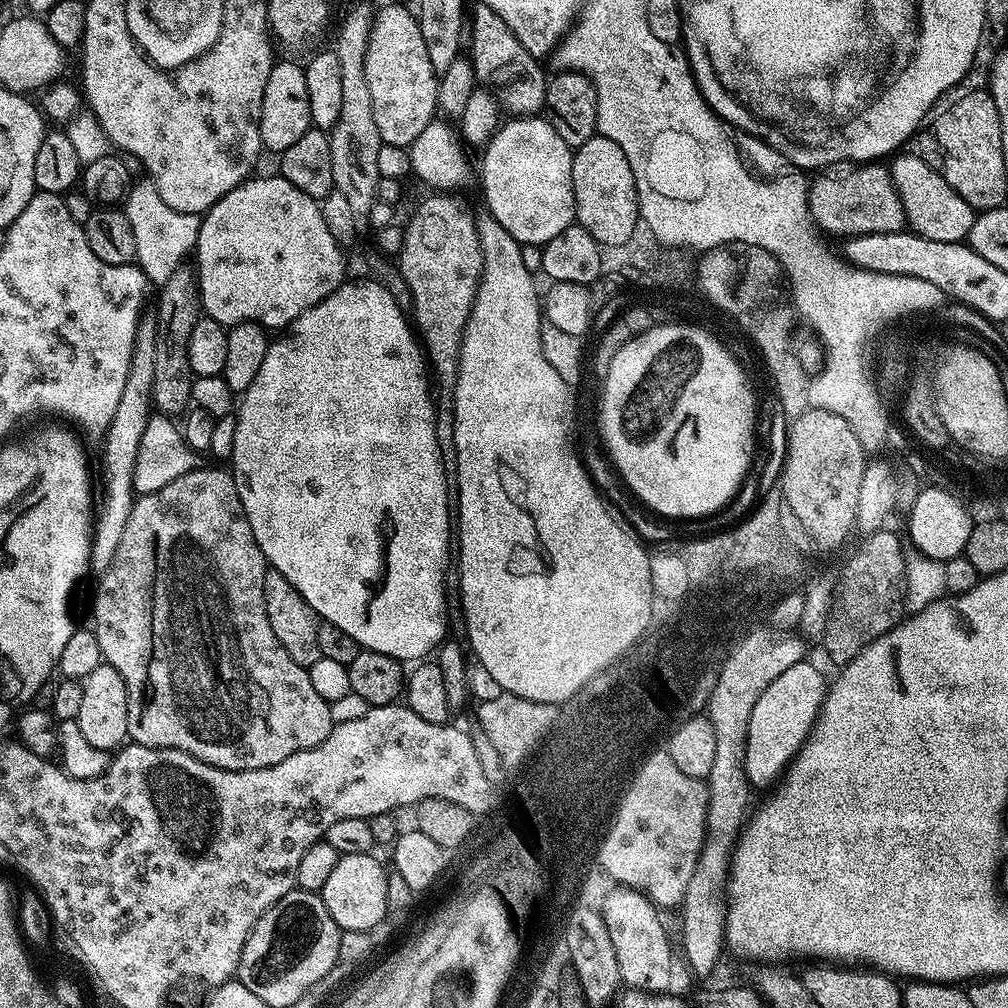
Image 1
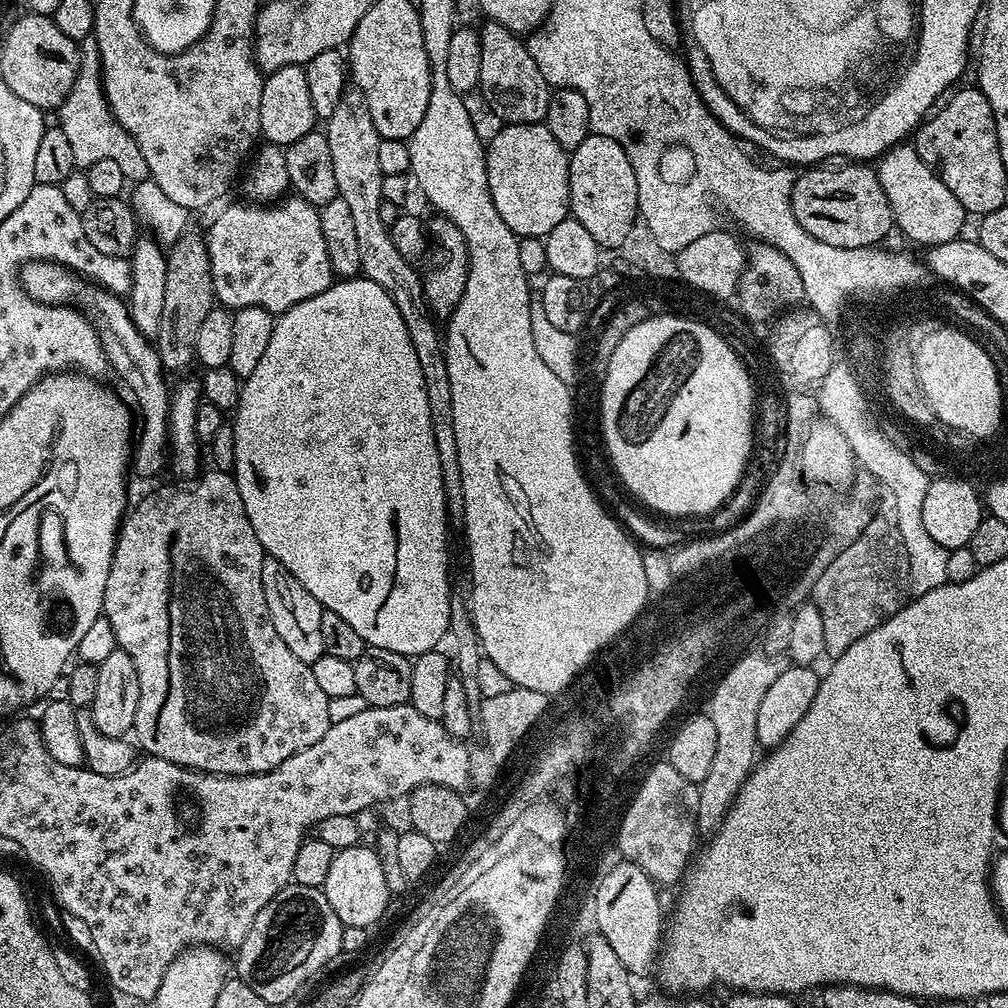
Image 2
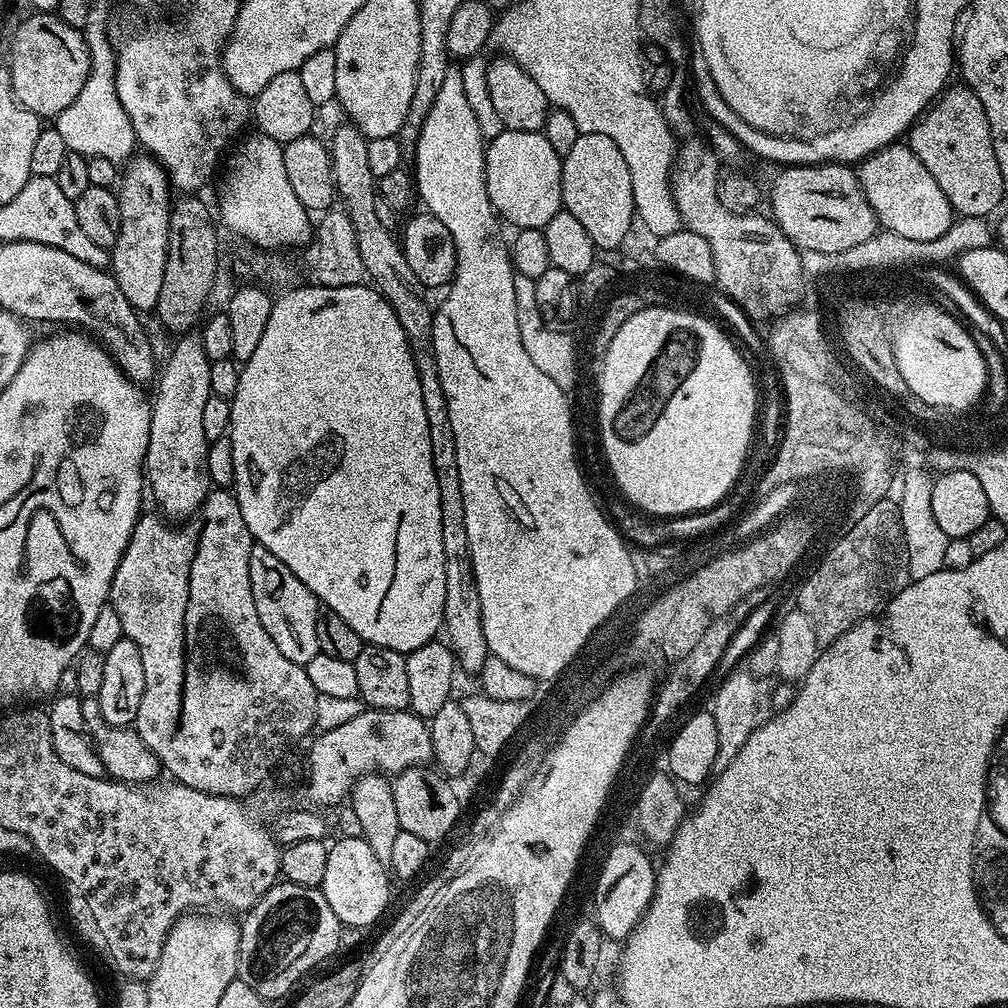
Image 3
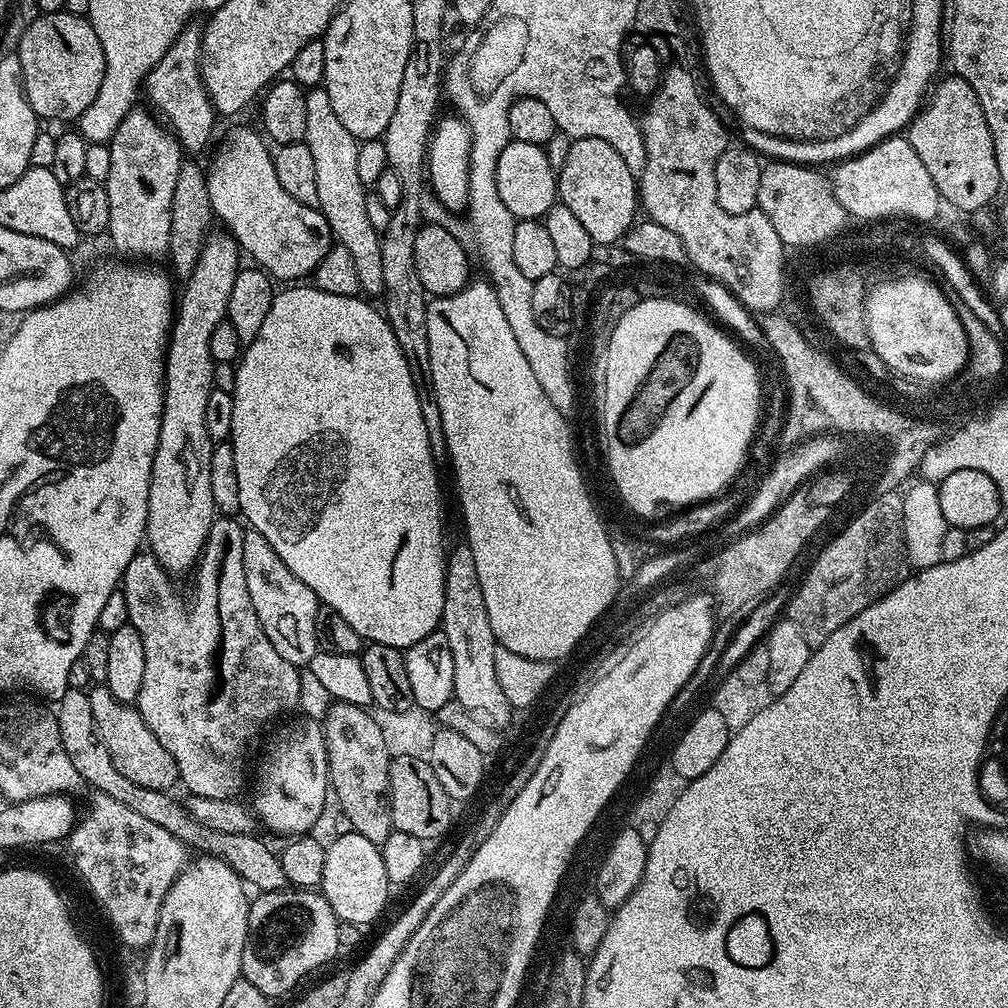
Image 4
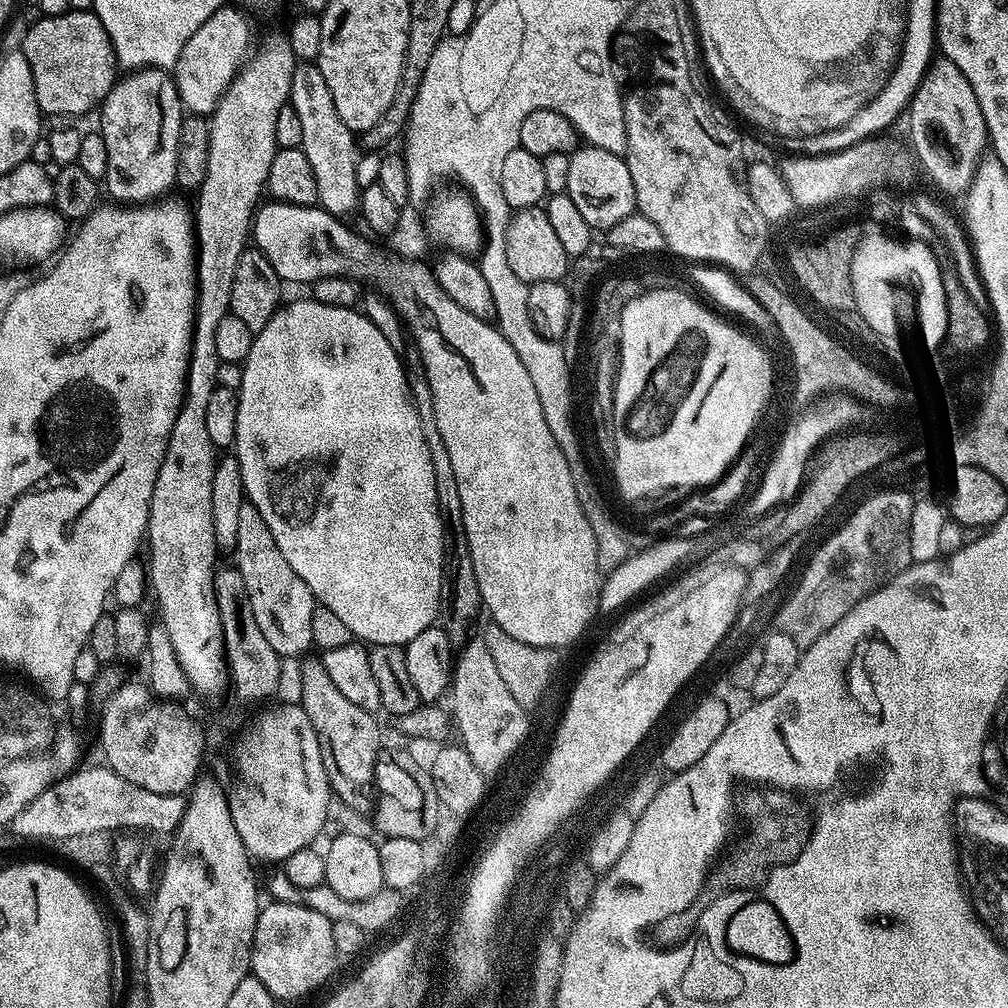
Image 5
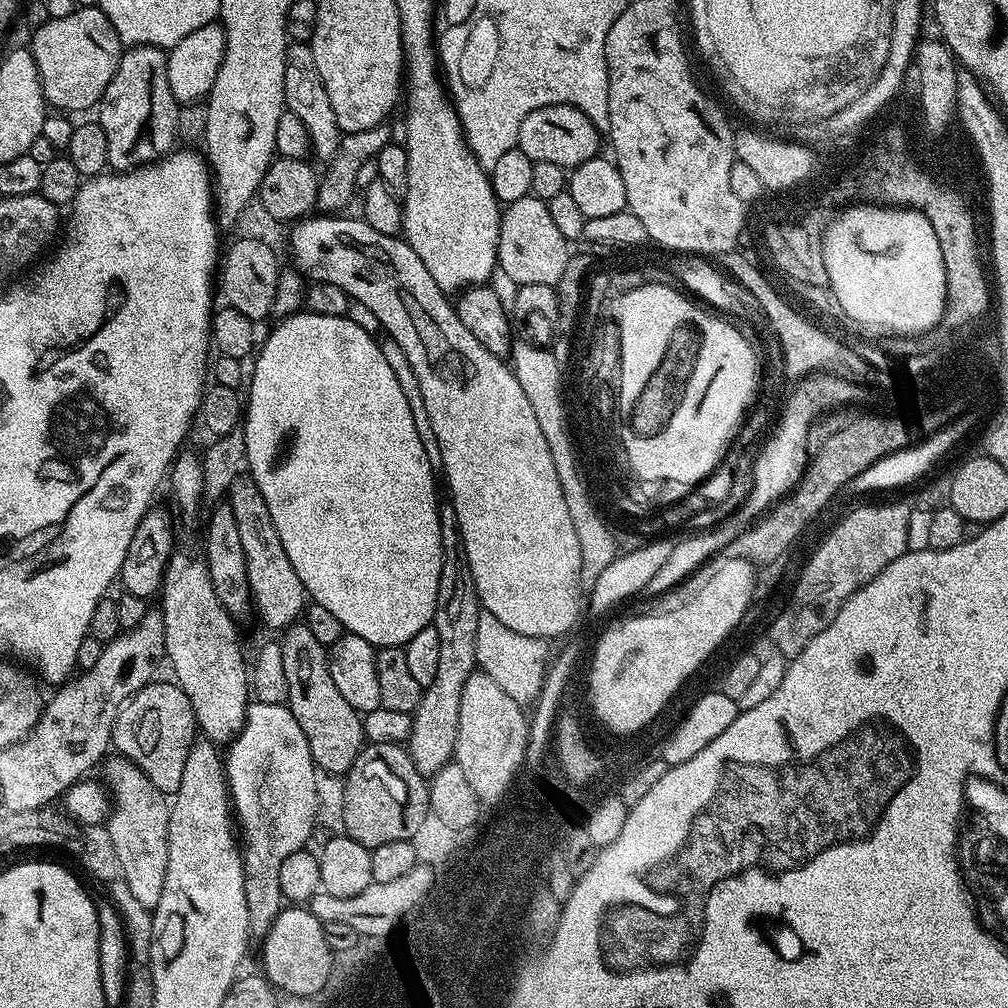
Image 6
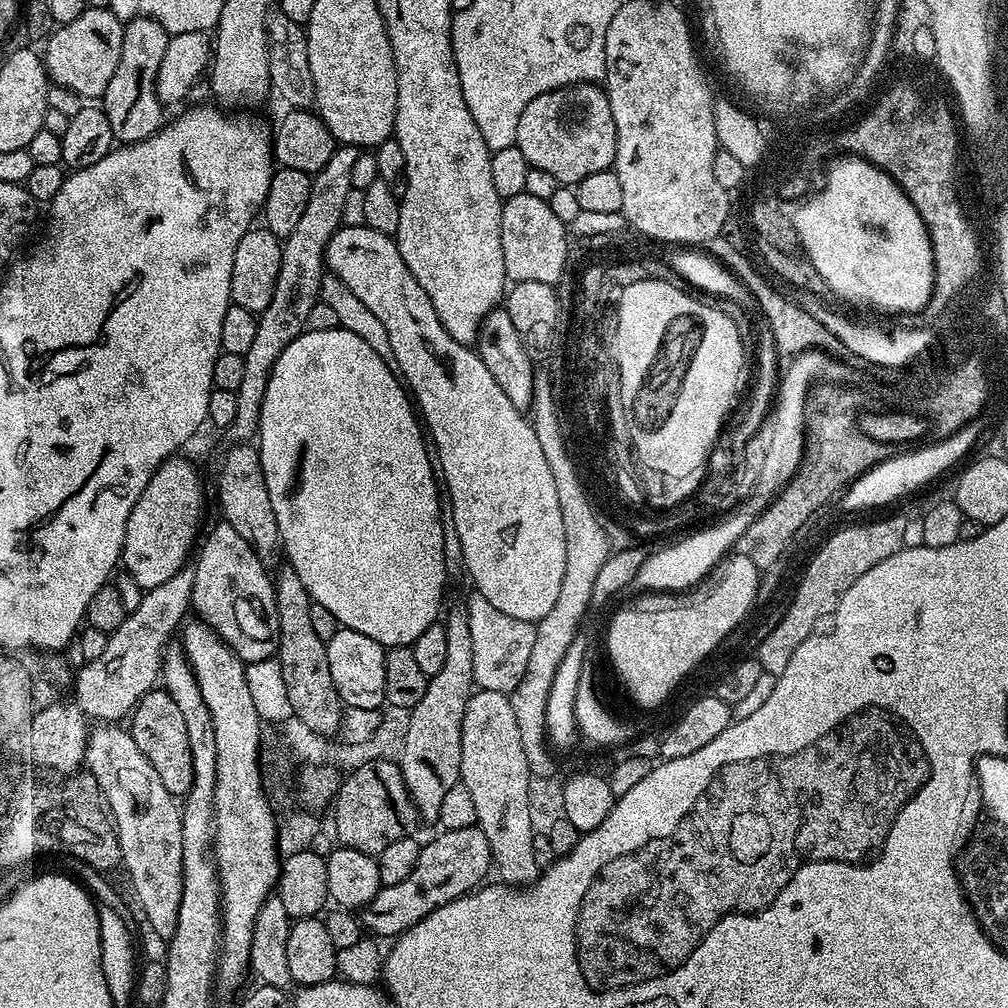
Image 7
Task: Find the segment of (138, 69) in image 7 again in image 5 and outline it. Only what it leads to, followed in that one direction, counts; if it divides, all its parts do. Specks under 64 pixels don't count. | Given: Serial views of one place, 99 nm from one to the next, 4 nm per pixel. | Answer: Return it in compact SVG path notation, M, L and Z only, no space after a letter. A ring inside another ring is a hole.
M141 68L117 79L98 109L100 137L106 142L106 192L124 206L140 206L176 184L178 134L186 115L175 79L162 68Z

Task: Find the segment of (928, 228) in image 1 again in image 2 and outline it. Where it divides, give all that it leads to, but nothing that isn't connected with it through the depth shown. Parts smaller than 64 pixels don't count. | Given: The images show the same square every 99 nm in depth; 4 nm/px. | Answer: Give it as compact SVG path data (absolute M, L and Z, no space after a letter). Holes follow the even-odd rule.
M901 142L895 148L879 157L878 175L882 190L892 207L892 219L895 227L902 235L909 236L916 244L931 246L941 244L942 242L950 242L957 239L963 233L960 231L964 228L966 213L962 202L958 202L958 198L954 198L954 194L950 194L946 182L942 182L942 178L936 176L933 168L926 166L926 162L922 162L922 158L916 153L916 149L911 143Z

